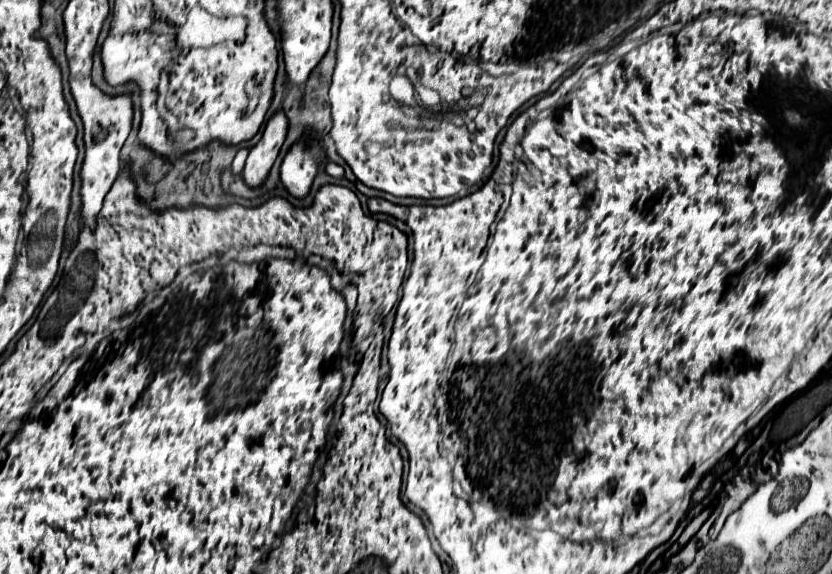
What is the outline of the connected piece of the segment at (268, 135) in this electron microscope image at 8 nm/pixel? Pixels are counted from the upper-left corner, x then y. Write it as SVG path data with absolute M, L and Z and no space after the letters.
M278 109L268 119L260 141L250 149L250 155L246 159L244 181L250 187L256 187L266 179L270 167L274 165L274 161L280 153L280 147L286 141L286 135L288 135L288 117L286 117L284 109Z

